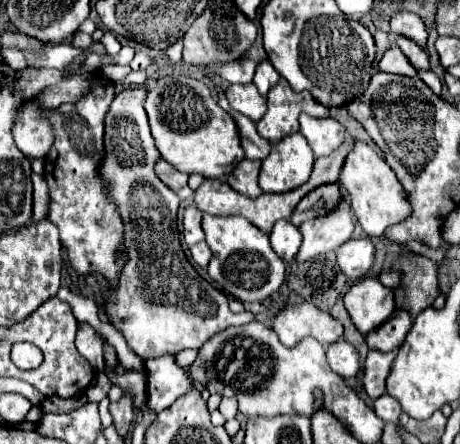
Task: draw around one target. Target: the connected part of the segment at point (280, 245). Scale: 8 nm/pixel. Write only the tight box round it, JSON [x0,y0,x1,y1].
[270,220,302,262]

